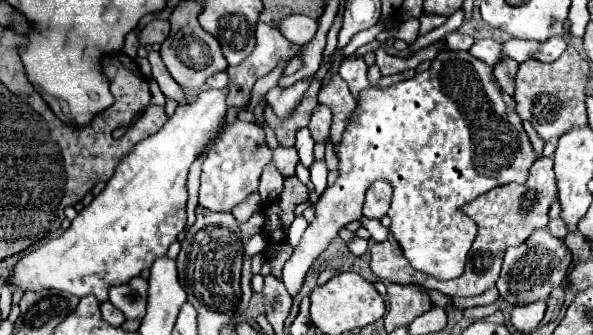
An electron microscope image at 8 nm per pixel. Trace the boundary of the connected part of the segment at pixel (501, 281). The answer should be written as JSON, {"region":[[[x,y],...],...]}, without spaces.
{"region":[[[536,230],[520,246],[510,246],[504,252],[502,272],[496,282],[500,296],[516,306],[530,304],[536,300],[548,300],[550,292],[562,284],[566,278],[566,268],[572,262],[572,254],[566,248],[564,240],[552,236],[548,230]]]}

